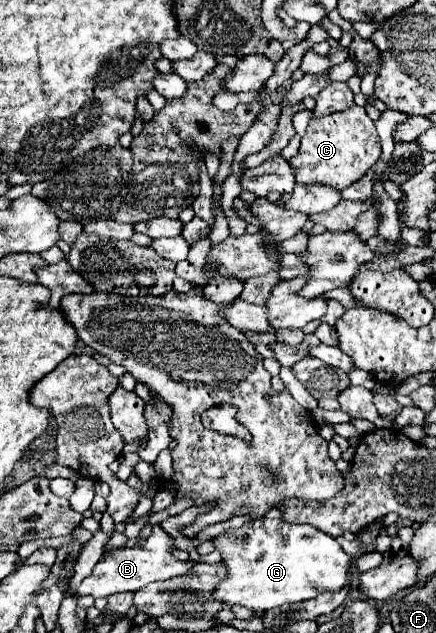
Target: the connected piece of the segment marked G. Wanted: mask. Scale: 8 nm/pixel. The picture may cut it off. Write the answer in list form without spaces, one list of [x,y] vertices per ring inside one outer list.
[[[256,519],[250,525],[244,525],[240,529],[226,531],[216,537],[216,549],[222,553],[222,561],[228,567],[228,579],[222,581],[214,589],[214,597],[218,601],[230,603],[230,605],[244,605],[254,611],[268,611],[272,607],[282,607],[286,603],[300,603],[308,601],[324,591],[336,593],[342,591],[348,583],[348,575],[352,569],[352,557],[342,551],[340,543],[322,533],[320,529],[314,529],[312,525],[292,525],[284,519]]]

